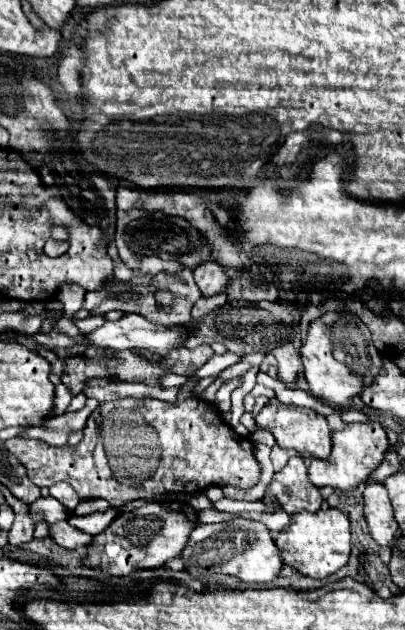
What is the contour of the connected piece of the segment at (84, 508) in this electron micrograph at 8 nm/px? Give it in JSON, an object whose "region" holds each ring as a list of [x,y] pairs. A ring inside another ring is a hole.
{"region":[[[84,500],[76,506],[74,514],[76,516],[88,516],[88,514],[94,514],[94,512],[106,512],[110,508],[110,504],[106,500]]]}

